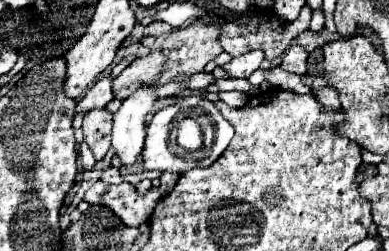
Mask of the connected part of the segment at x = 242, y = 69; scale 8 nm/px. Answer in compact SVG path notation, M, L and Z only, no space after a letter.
M251 50L251 52L245 52L241 56L231 58L231 62L227 62L223 66L223 70L229 74L229 78L247 78L253 70L259 68L261 62L263 62L263 52Z

